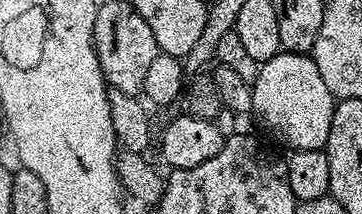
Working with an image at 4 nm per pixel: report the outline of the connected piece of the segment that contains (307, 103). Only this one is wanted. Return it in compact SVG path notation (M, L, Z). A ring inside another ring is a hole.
M285 53L262 62L257 79L251 85L251 107L254 116L259 116L285 144L288 150L323 149L329 139L329 127L333 123L333 111L337 98L325 87L325 79L321 79L321 71L317 71L315 58L305 53Z

